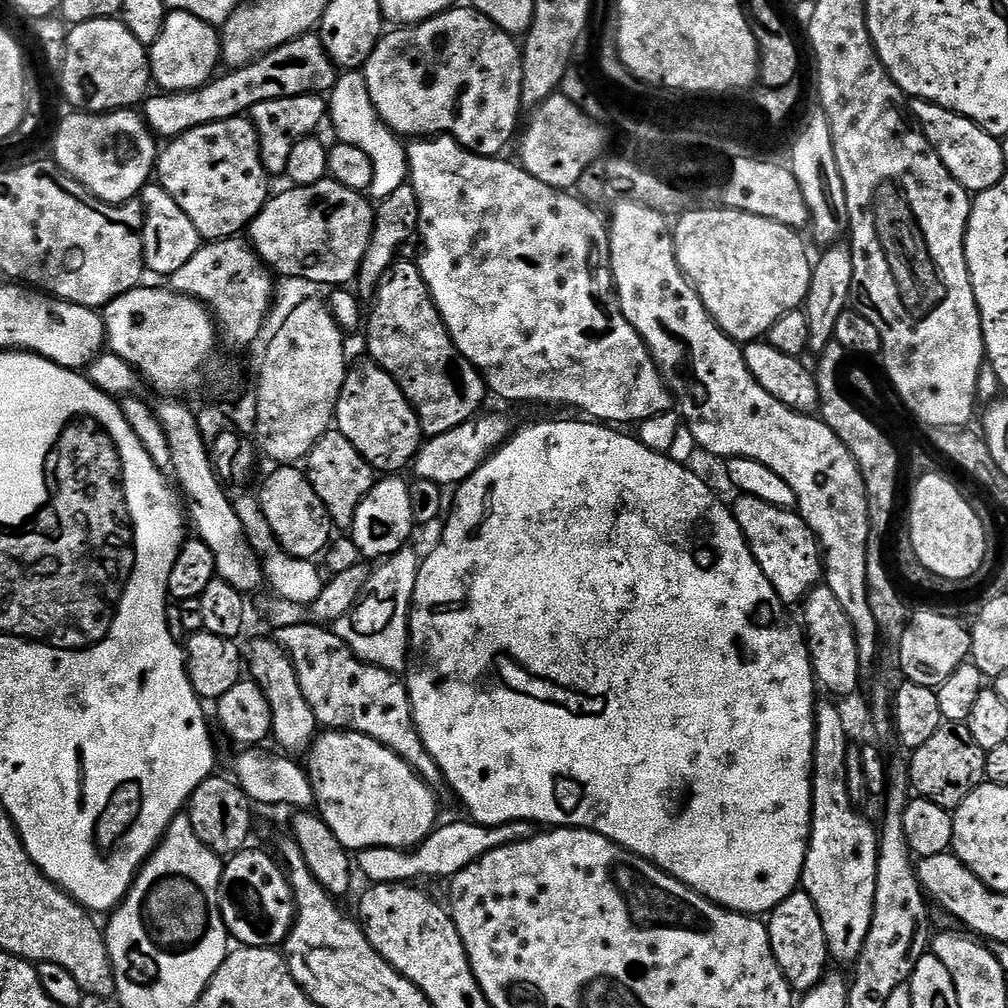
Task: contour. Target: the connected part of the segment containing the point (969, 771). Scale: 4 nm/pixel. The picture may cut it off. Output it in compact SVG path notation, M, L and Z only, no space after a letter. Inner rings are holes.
M967 723L940 724L926 742L926 746L911 753L912 765L907 765L911 787L917 797L954 810L980 784L985 783L986 758L982 746L974 742Z

